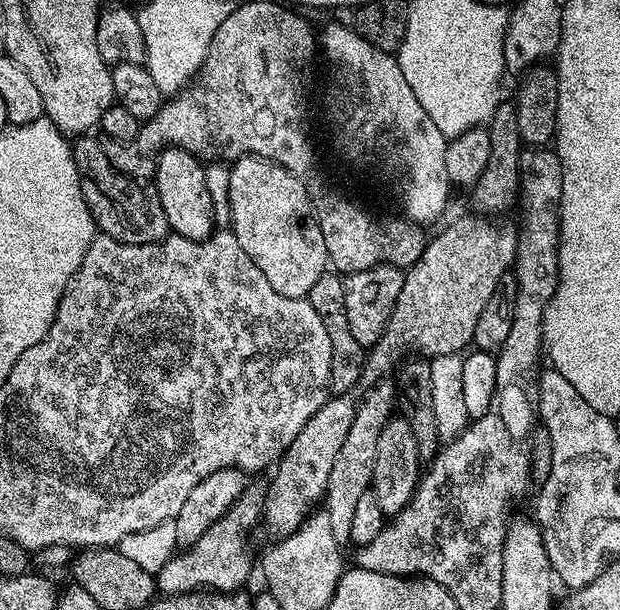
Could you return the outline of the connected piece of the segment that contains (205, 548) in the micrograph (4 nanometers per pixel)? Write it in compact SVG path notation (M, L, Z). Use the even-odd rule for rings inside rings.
M248 483L227 513L217 518L217 522L197 538L197 542L182 549L189 554L185 562L189 562L189 578L193 582L211 582L210 591L221 593L237 592L244 587L243 583L251 576L251 531L260 527L266 497L266 483Z

